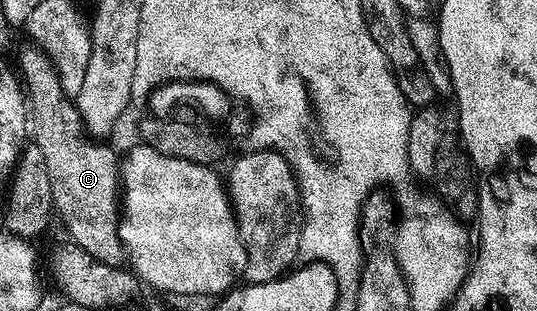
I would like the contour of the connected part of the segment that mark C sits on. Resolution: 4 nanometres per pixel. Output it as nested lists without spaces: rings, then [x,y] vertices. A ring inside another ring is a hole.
[[[29,44],[22,52],[21,74],[27,91],[27,110],[31,115],[31,142],[39,148],[39,152],[43,152],[43,161],[47,163],[54,211],[58,215],[61,213],[61,218],[69,229],[68,237],[76,246],[83,248],[83,252],[90,254],[96,262],[120,267],[123,262],[123,247],[119,229],[119,154],[109,146],[101,146],[105,144],[85,133],[81,114],[62,89],[53,63],[36,45]]]

